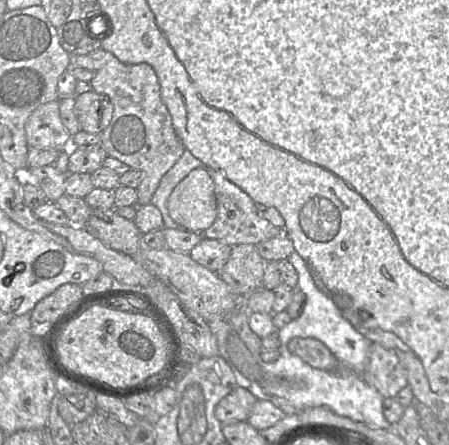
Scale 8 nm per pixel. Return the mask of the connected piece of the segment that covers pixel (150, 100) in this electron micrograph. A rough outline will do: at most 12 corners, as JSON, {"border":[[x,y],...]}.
{"border":[[102,48],[70,55],[113,105],[108,156],[150,203],[185,150],[155,70]]}

